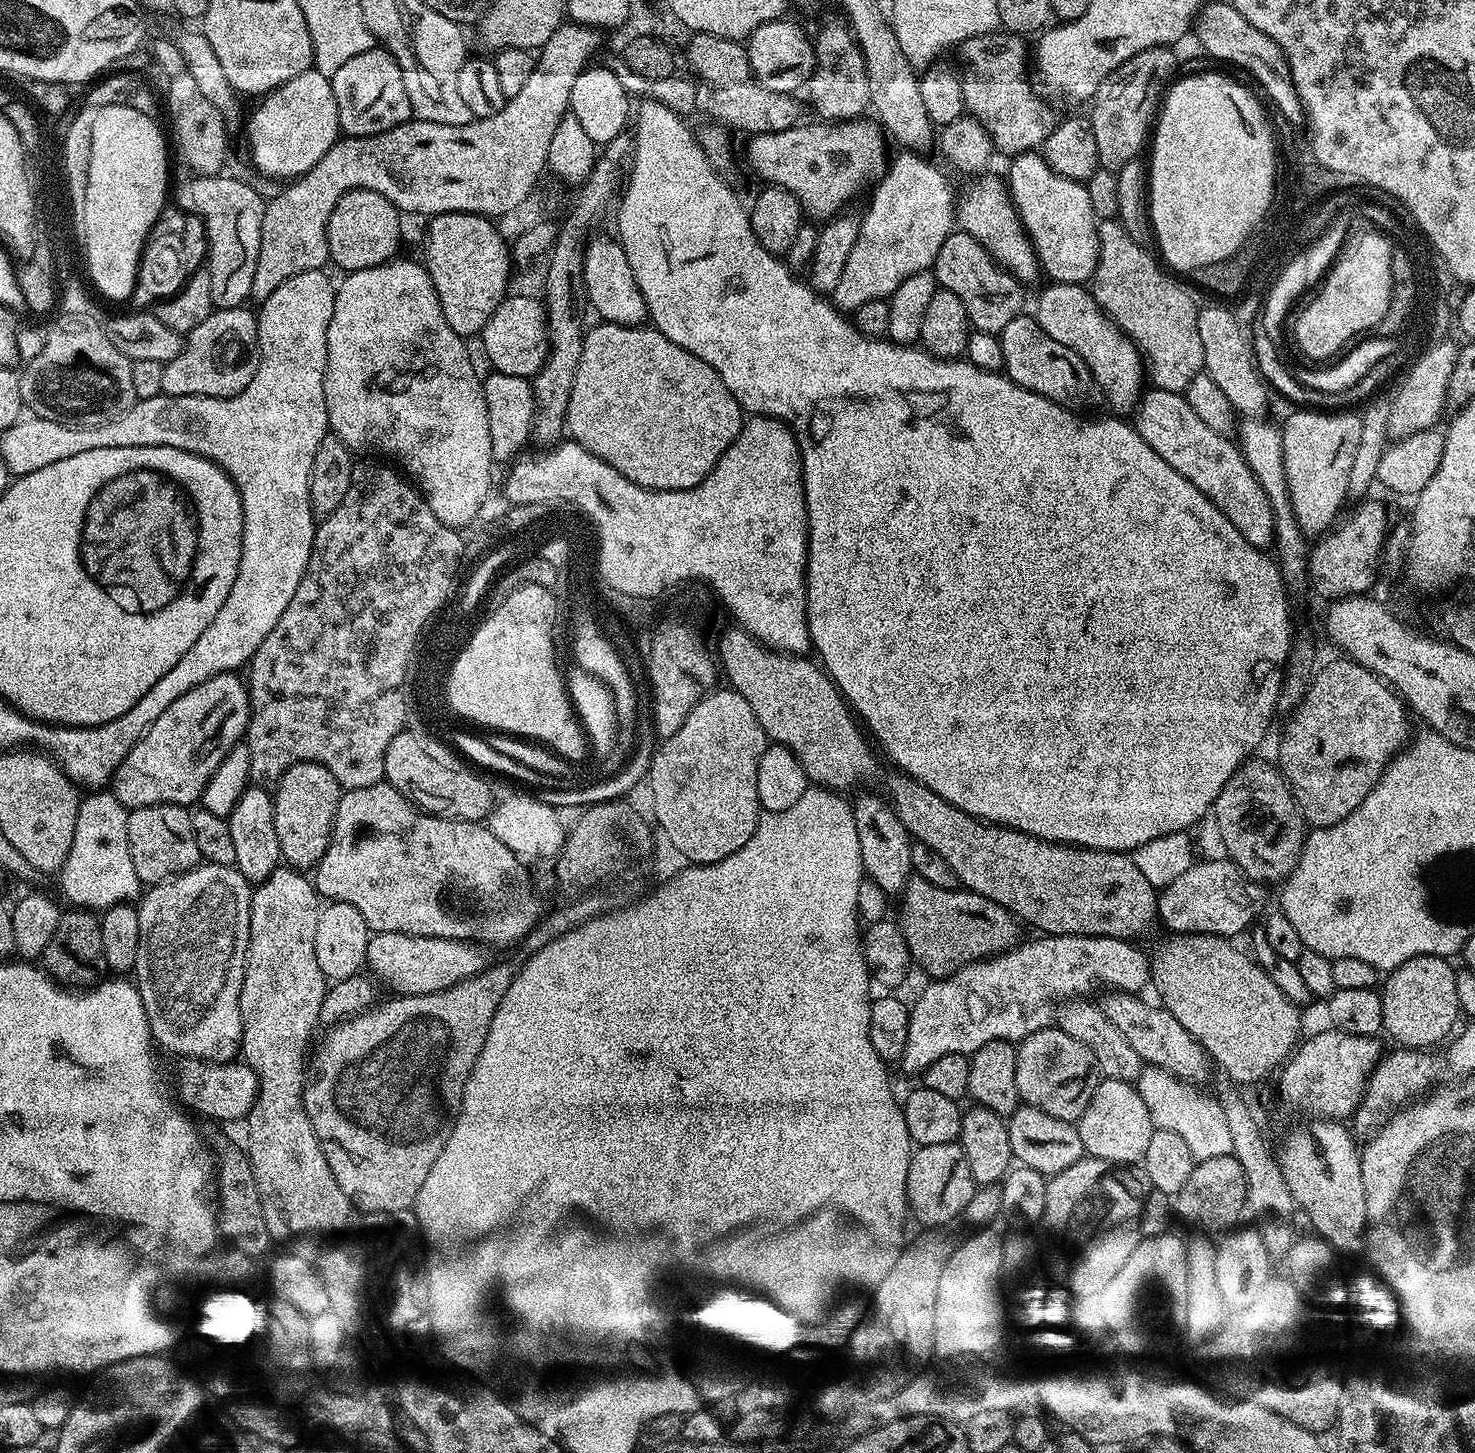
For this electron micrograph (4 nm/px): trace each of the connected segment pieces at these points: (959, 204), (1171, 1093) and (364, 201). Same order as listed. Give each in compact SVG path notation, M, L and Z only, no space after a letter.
M980 174L975 177L976 180L963 193L959 193L956 202L956 224L959 231L970 234L974 238L978 238L978 242L982 242L982 246L986 246L986 250L1001 264L1014 279L1019 280L1025 286L1031 286L1036 279L1041 279L1042 269L1040 260L1036 257L1034 246L1030 242L1030 238L1024 233L1019 218L1016 216L1016 207L1012 204L1012 195L1008 193L1005 181L1000 180L996 176L988 176L989 174Z
M1153 1066L1145 1067L1135 1085L1142 1102L1146 1102L1146 1110L1150 1110L1153 1129L1174 1130L1190 1146L1193 1161L1233 1155L1230 1122L1226 1122L1226 1114L1215 1095L1203 1096L1197 1085L1187 1084L1166 1069Z
M365 188L346 193L334 206L328 223L328 254L331 263L345 273L386 264L400 248L401 213L382 194Z

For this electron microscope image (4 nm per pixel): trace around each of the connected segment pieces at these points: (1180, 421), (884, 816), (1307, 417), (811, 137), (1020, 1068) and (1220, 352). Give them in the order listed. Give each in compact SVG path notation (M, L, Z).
M1152 386L1140 397L1140 403L1135 409L1134 427L1138 435L1182 478L1194 482L1234 526L1246 538L1250 546L1261 550L1273 547L1276 538L1276 527L1274 526L1274 510L1270 506L1270 498L1266 498L1266 490L1254 478L1250 466L1244 460L1239 447L1231 444L1228 436L1218 434L1218 430L1210 430L1194 410L1190 410L1190 402L1184 395L1170 390Z
M883 795L860 796L852 804L852 813L858 826L858 840L862 850L862 866L865 877L873 880L884 892L899 894L906 882L912 879L912 845L914 838L902 826L902 818L893 810Z
M1348 410L1292 411L1296 412L1282 423L1286 486L1298 526L1305 536L1316 538L1329 531L1341 515L1344 500L1349 499L1350 470L1362 438L1362 422Z
M857 118L854 120L845 120L843 122L815 122L816 124L807 124L801 122L790 130L782 130L781 132L758 132L747 137L748 140L744 144L744 164L752 172L757 172L768 186L777 188L785 188L790 194L794 194L794 198L798 198L800 203L800 211L809 221L827 222L834 216L841 215L842 210L856 195L859 194L860 188L867 189L873 182L879 181L880 177L886 171L886 159L884 160L884 140L886 141L886 133L879 123L872 118Z
M1058 1026L1040 1029L1016 1044L1014 1082L1018 1082L1021 1101L1038 1110L1046 1110L1046 1114L1054 1118L1079 1121L1086 1106L1090 1106L1090 1098L1094 1098L1094 1090L1101 1079L1094 1054Z
M1200 308L1198 314L1198 335L1202 337L1204 371L1214 378L1226 398L1230 398L1232 407L1244 418L1260 418L1268 408L1269 385L1256 366L1256 357L1252 354L1249 338L1244 337L1236 316L1228 308Z

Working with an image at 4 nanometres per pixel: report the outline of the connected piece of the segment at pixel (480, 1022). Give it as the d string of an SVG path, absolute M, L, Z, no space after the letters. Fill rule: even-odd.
M491 963L488 967L484 968L476 976L472 976L468 980L463 980L454 985L453 988L447 988L446 990L438 990L437 992L431 992L430 994L422 994L421 996L402 996L397 995L396 1000L388 1000L377 1003L375 1006L368 1009L367 1012L361 1012L358 1016L353 1016L347 1020L340 1021L339 1024L331 1025L327 1029L328 1032L324 1036L324 1041L320 1044L320 1049L316 1052L316 1057L311 1057L310 1060L310 1079L307 1081L304 1090L304 1105L306 1106L306 1114L310 1118L310 1126L314 1126L314 1134L318 1138L318 1142L322 1146L322 1154L326 1154L326 1162L330 1162L330 1170L334 1174L334 1178L338 1182L338 1186L342 1186L342 1194L346 1194L346 1198L350 1198L350 1202L356 1205L357 1209L361 1213L371 1214L374 1212L391 1212L393 1214L397 1212L407 1212L413 1207L418 1198L418 1190L422 1190L422 1182L426 1182L426 1177L430 1175L430 1170L434 1166L434 1162L438 1162L438 1154L442 1154L442 1146L446 1146L446 1142L450 1138L452 1128L456 1125L456 1119L460 1113L460 1107L462 1106L462 1098L464 1097L464 1087L466 1082L470 1078L470 1074L474 1070L474 1062L478 1062L478 1054L482 1054L482 1046L486 1042L486 1036L490 1034L490 1022L494 1022L494 1014L498 1010L498 1006L502 1002L502 998L506 994L506 990L510 990L510 982L516 976L517 969L511 968L508 964L496 964Z

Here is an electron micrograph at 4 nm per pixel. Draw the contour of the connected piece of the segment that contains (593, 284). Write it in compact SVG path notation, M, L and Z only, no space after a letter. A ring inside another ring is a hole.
M593 235L584 245L584 285L588 302L593 313L600 315L599 319L605 324L618 326L643 325L649 319L648 307L642 298L642 290L638 290L638 282L634 278L634 270L630 270L630 258L626 258L626 250L619 239L608 236Z

